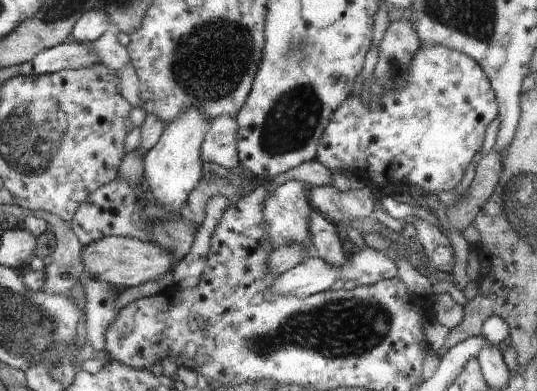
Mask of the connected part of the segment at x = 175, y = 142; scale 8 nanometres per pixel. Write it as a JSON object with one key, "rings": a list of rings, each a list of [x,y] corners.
{"rings":[[[186,107],[164,128],[160,139],[145,153],[143,177],[154,197],[154,203],[168,211],[179,211],[190,192],[203,177],[202,145],[211,123],[198,107]]]}

